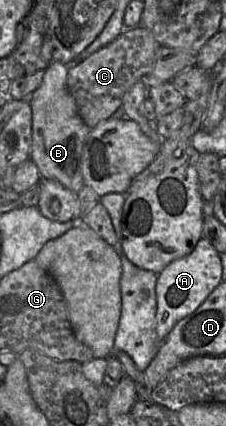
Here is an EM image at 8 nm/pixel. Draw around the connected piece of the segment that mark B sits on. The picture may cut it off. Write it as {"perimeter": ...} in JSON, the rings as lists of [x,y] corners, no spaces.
{"perimeter":[[[61,62],[50,63],[45,69],[40,86],[26,99],[32,109],[32,139],[29,160],[36,164],[42,179],[56,180],[73,192],[79,193],[85,185],[80,160],[84,142],[91,128],[81,118],[76,102],[67,88],[68,67],[69,65]]]}

